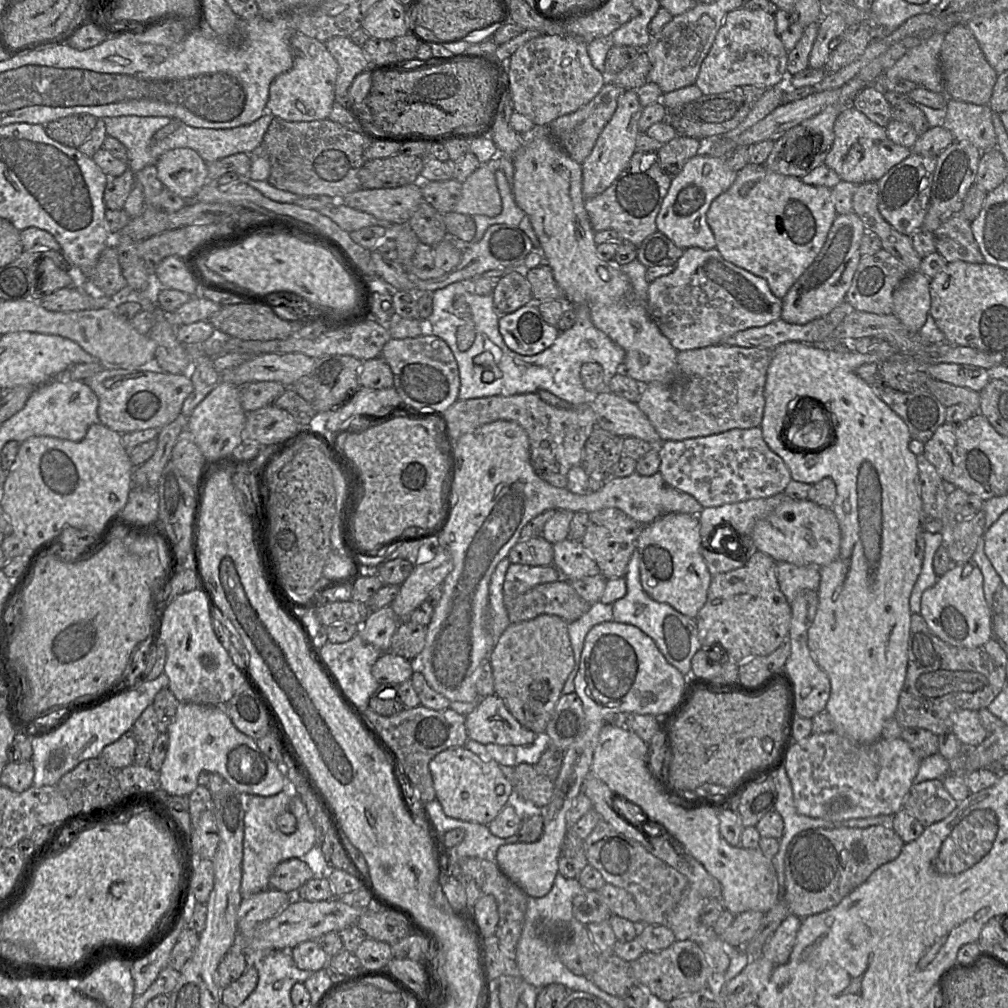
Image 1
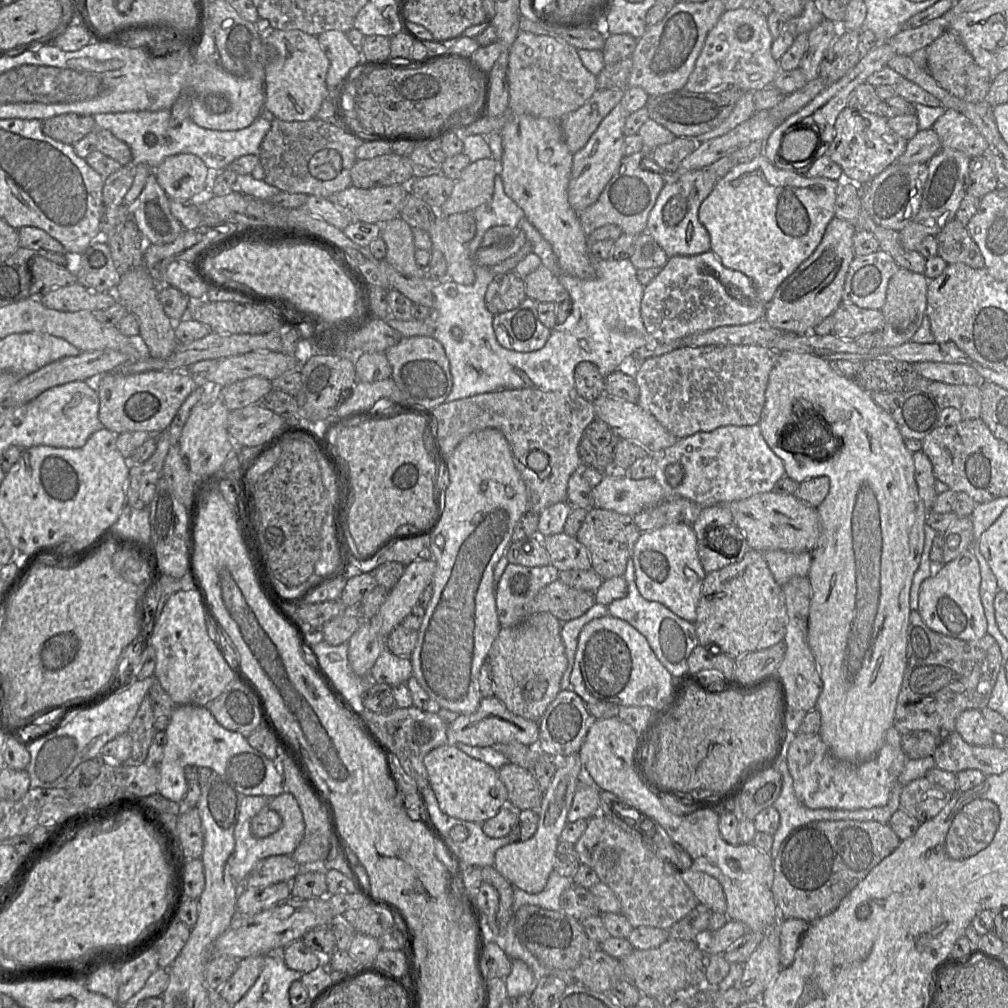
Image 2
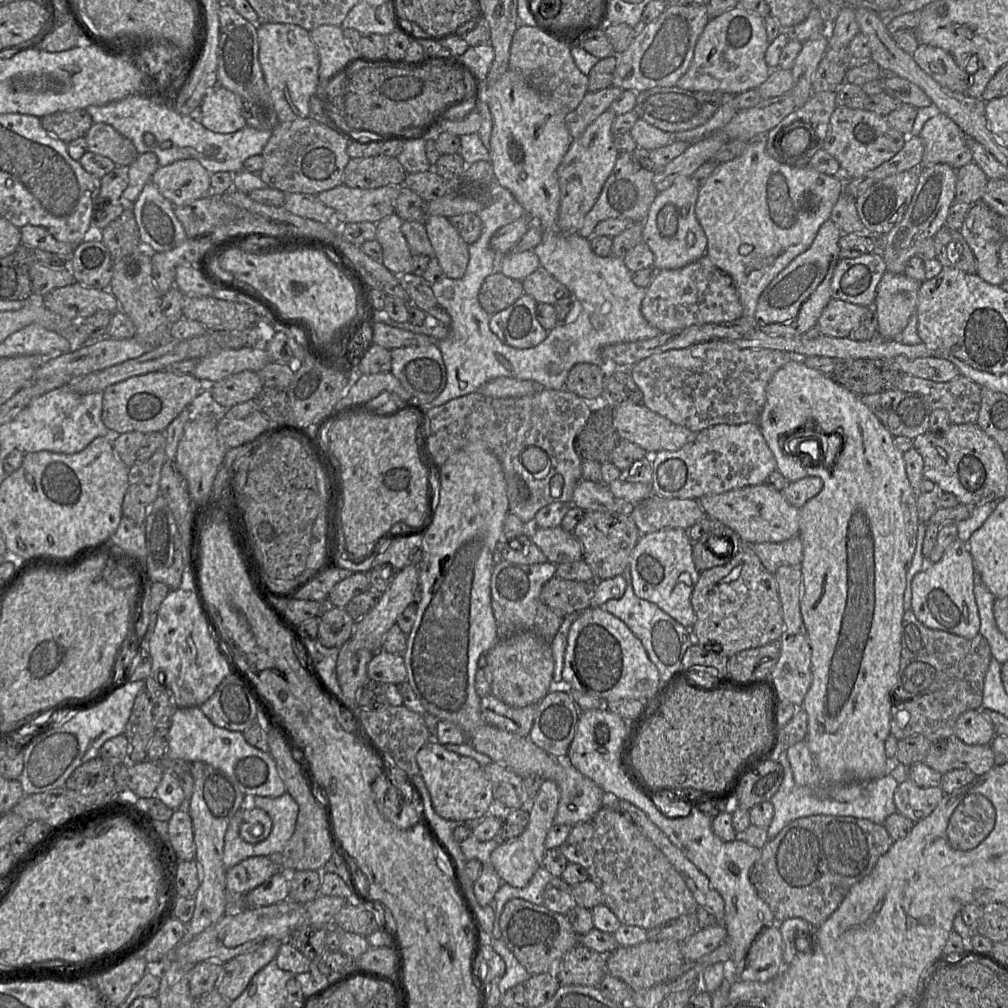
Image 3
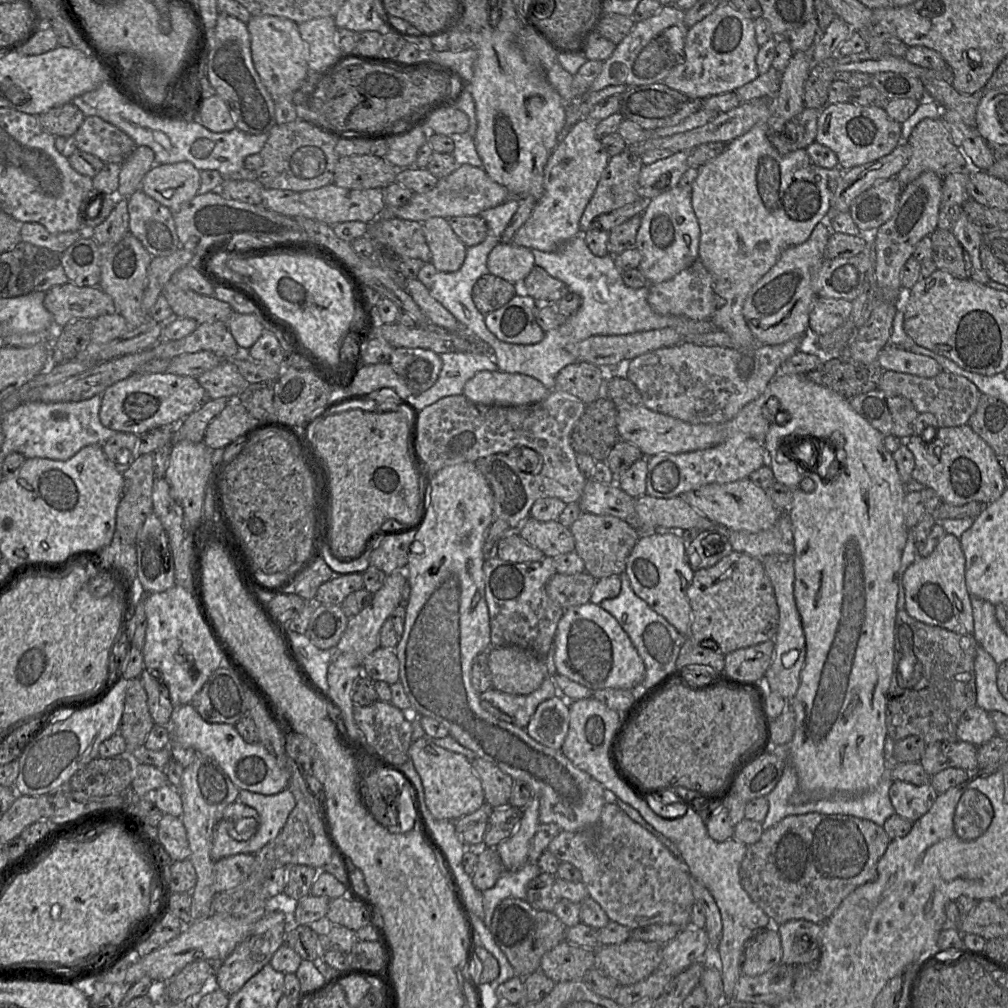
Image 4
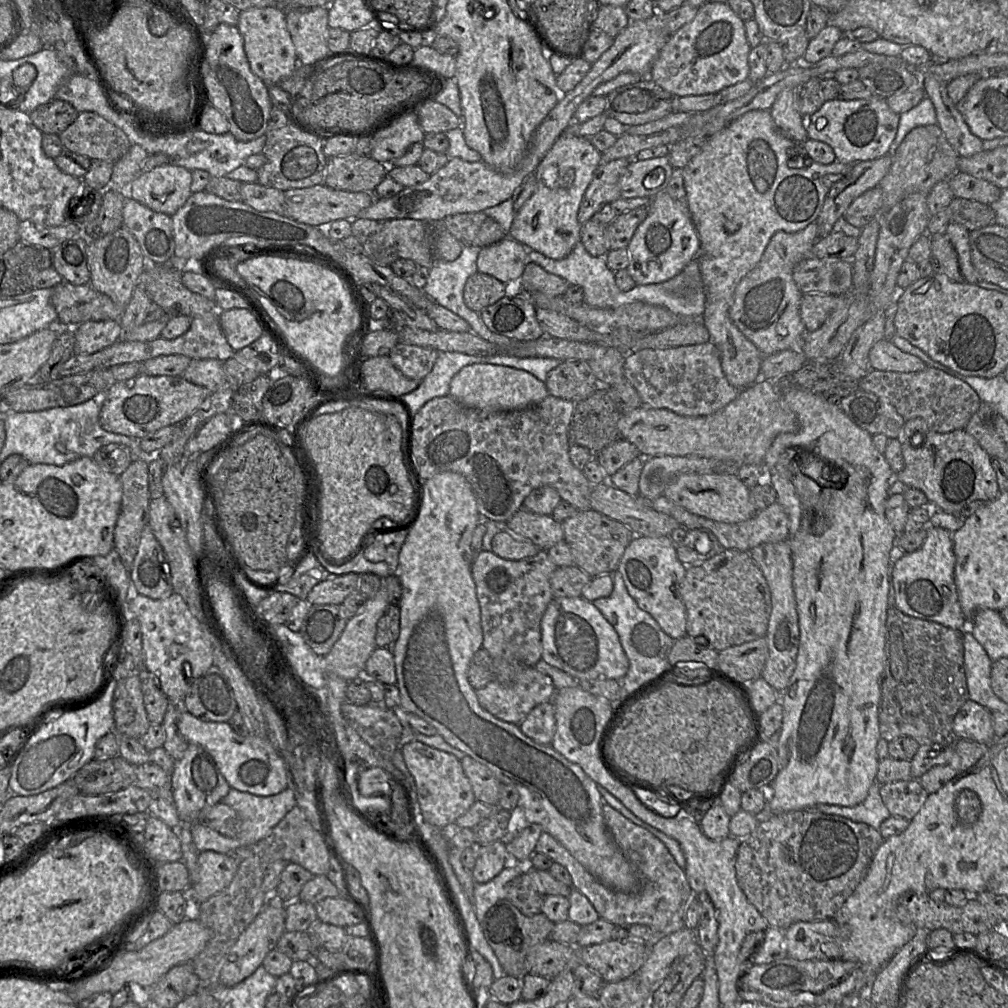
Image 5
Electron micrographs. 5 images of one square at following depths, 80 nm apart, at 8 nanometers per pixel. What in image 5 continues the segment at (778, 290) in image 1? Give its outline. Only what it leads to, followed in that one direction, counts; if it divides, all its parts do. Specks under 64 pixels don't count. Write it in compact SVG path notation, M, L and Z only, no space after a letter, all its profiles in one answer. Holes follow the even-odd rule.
M751 110L709 136L701 151L683 168L687 209L700 240L700 251L696 258L706 293L705 310L699 320L709 332L709 342L719 350L726 379L737 389L748 387L760 379L764 356L729 317L735 288L758 264L776 232L795 233L816 221L830 190L827 188L826 178L846 173L851 167L837 160L824 165L814 162L809 156L802 157L802 160L801 157L790 157L796 145L796 142L786 138L778 130L769 110Z

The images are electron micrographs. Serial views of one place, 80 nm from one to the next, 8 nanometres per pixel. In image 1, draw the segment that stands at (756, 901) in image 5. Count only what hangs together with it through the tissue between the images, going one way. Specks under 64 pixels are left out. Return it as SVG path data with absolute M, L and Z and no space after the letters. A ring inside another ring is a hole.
M889 824L852 829L817 828L798 833L784 857L783 899L790 914L803 919L835 907L876 869L895 860L904 844Z

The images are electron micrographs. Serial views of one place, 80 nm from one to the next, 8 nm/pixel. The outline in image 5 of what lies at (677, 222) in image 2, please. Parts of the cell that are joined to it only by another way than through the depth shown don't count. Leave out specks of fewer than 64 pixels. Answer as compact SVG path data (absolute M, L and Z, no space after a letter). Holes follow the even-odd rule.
M661 192L649 202L646 219L637 227L627 246L629 265L626 268L636 285L659 284L678 275L700 251L700 240L687 207L677 203L668 193Z

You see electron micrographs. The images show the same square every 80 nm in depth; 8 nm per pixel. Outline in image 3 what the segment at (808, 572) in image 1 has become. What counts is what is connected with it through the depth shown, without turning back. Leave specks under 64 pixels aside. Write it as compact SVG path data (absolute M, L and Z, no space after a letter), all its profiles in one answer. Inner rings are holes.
M799 536L778 543L744 544L744 547L754 552L772 574L783 565L800 566L803 560L803 545Z

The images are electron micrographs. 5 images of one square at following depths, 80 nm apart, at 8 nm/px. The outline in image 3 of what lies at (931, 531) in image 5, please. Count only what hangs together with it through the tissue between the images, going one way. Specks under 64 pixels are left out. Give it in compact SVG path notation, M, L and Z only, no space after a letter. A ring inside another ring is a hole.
M960 539L952 542L944 551L942 558L914 575L911 582L911 606L917 620L925 627L951 634L972 638L979 634L980 618L974 596L974 563L967 544Z

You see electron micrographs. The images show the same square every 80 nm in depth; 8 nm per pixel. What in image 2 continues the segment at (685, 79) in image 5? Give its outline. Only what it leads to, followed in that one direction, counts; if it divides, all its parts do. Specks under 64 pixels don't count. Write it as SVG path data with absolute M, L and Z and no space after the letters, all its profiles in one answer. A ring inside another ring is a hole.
M742 6L725 11L708 32L695 67L682 89L707 93L738 87L744 92L754 92L771 86L781 70L779 62L771 55L773 41L767 16Z

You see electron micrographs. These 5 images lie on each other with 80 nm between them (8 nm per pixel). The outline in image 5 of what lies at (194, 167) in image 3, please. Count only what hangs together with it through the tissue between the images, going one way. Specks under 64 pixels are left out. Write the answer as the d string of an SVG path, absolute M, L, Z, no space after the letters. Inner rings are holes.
M166 163L142 171L130 184L131 198L155 212L174 215L191 196L191 171Z

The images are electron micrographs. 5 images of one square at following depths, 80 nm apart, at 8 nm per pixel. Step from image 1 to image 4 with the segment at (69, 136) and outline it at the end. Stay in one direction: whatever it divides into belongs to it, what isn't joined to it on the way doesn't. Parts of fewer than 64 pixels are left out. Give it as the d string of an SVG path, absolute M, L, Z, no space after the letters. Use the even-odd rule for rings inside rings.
M71 102L51 108L38 116L41 126L50 134L69 137L75 134L84 118L83 112Z

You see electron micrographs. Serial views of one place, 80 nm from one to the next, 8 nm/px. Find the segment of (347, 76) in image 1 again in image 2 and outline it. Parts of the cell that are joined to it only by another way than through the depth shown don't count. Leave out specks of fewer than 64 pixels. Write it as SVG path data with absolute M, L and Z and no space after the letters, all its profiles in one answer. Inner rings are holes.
M330 30L318 35L317 39L330 61L326 85L329 91L328 99L333 100L336 85L362 58L362 54L350 43L344 32Z

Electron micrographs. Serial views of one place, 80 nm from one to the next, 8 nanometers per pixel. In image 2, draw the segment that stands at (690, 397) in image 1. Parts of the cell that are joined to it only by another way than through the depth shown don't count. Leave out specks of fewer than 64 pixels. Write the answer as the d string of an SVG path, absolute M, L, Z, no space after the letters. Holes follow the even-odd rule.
M707 345L679 347L668 353L643 360L635 373L639 387L638 405L650 412L678 439L698 432L710 432L721 426L750 426L760 421L765 404L769 374L779 353L758 345Z

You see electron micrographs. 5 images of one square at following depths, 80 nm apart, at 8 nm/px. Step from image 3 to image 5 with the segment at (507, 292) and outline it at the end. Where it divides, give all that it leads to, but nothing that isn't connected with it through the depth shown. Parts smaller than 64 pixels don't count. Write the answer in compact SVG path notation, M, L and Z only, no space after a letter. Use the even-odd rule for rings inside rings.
M478 271L471 275L465 283L464 303L469 309L480 313L484 308L506 296L508 286L495 277Z

